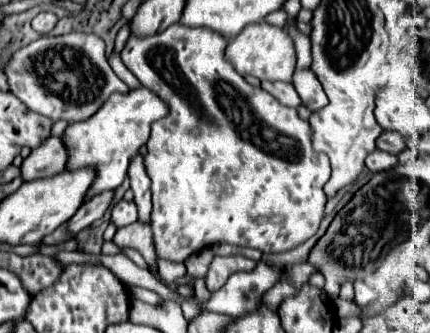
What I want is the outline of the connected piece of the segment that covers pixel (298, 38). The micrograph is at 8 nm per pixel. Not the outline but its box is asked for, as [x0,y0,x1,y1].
[287,24,311,70]

